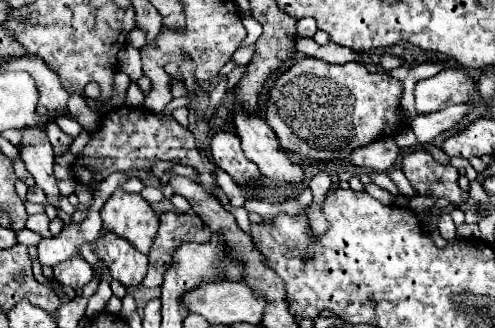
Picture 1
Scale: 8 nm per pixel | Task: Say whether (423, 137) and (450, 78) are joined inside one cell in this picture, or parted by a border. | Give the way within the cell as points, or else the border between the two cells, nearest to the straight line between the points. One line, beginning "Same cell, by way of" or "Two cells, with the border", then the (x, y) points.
Two cells, with the border (418, 115), (441, 112), (442, 110), (448, 108), (448, 106), (453, 106), (461, 103), (468, 103)

